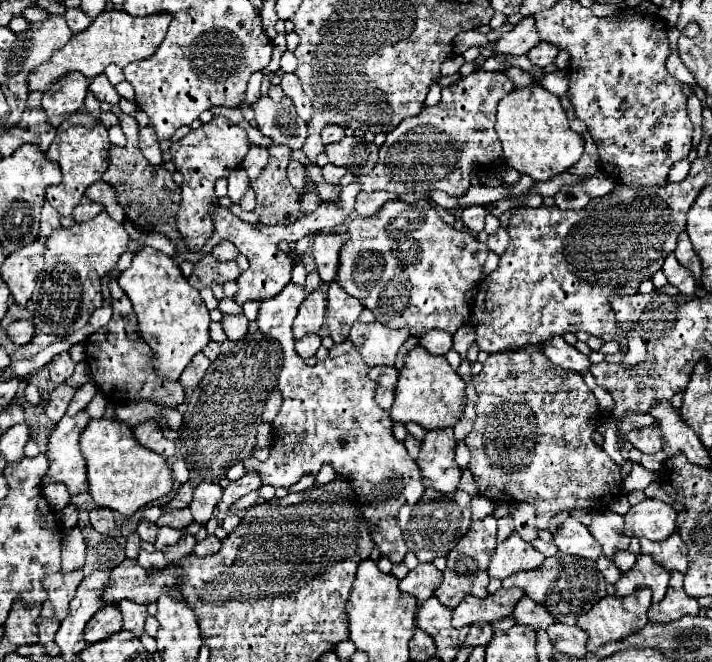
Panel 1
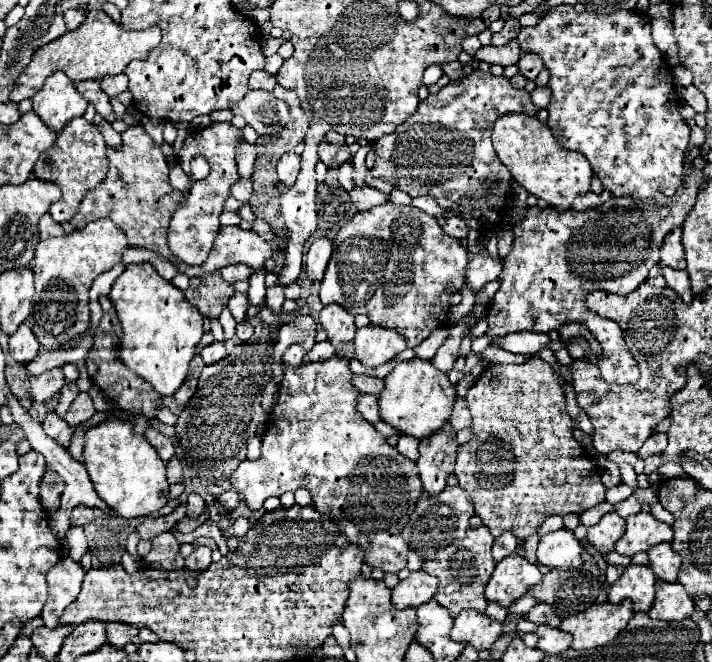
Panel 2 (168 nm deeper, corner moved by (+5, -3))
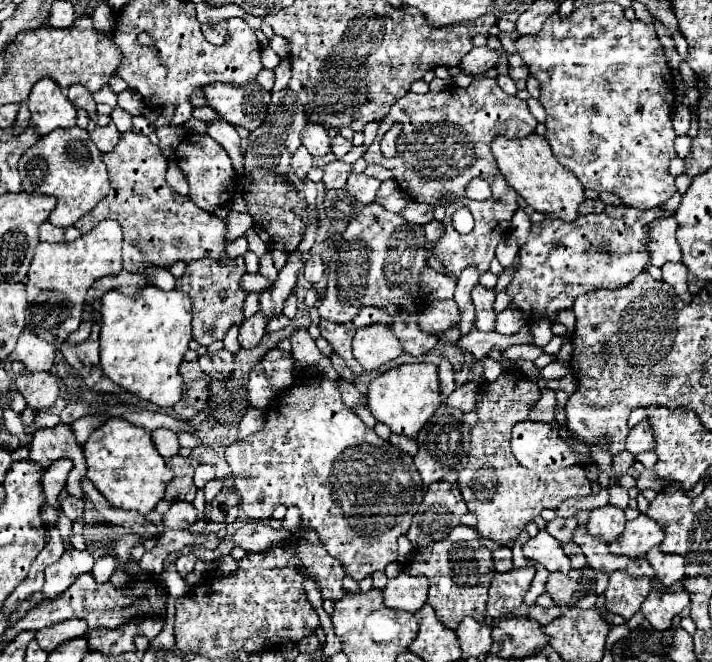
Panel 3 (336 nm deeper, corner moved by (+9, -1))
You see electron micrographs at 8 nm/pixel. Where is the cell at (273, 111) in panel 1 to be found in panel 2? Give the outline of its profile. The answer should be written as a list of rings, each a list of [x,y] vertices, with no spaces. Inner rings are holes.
[[[248,91],[246,97],[230,109],[234,115],[244,117],[258,135],[278,135],[290,119],[288,105],[268,91]]]

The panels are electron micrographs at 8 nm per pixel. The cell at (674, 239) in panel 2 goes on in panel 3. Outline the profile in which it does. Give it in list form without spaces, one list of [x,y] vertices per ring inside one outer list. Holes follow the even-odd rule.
[[[674,217],[656,219],[648,231],[650,265],[662,267],[668,261],[680,261],[680,245],[676,241],[678,223]]]

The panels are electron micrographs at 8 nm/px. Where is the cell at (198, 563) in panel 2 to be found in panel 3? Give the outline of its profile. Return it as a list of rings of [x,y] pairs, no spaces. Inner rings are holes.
[[[188,553],[188,555],[182,555],[178,561],[176,561],[176,571],[180,573],[180,577],[186,577],[192,569],[194,569],[194,563],[198,561],[198,557],[194,553]]]

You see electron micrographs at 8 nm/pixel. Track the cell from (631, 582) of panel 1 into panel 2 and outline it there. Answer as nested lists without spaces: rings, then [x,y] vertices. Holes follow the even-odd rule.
[[[628,565],[624,575],[610,587],[608,601],[620,603],[624,599],[634,601],[634,611],[648,611],[654,603],[656,577],[646,565]]]

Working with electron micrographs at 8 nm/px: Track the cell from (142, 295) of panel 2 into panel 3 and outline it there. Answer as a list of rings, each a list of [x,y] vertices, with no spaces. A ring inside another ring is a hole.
[[[148,287],[130,297],[108,291],[100,303],[100,367],[104,375],[142,401],[150,401],[158,407],[174,407],[182,397],[178,367],[192,339],[192,305],[188,295]]]

